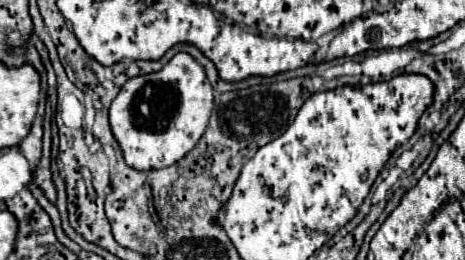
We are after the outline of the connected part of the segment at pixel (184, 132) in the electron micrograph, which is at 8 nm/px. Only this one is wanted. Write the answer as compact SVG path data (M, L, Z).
M177 53L159 73L133 77L121 87L119 95L113 99L109 107L109 123L123 151L125 163L137 171L151 171L181 161L197 145L197 141L207 129L211 109L213 109L213 89L203 73L203 67L191 55Z

